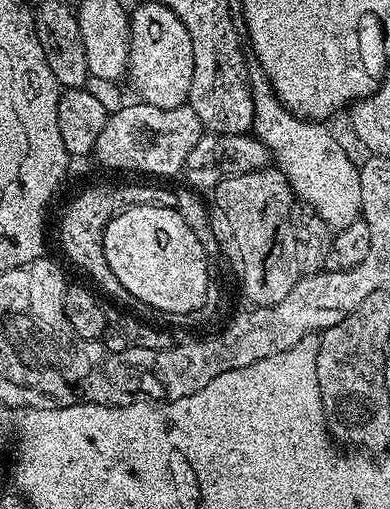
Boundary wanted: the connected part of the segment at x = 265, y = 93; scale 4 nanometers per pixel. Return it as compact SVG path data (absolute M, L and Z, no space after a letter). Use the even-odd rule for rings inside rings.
M260 67L248 70L249 89L253 92L252 132L269 149L272 164L284 173L296 200L314 209L329 228L336 231L361 217L359 169L345 149L328 133L324 124L307 121L287 111L277 99Z

